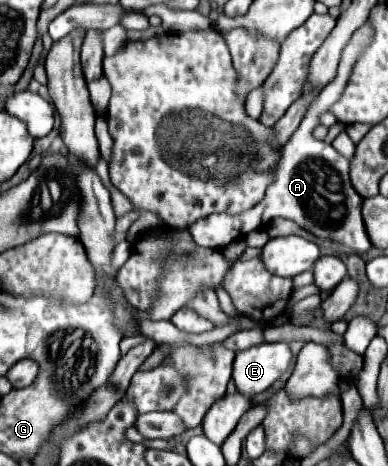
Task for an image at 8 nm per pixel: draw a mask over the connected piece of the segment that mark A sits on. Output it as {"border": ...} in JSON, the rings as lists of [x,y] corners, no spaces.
{"border":[[[366,20],[360,26],[360,30],[356,30],[356,36],[352,36],[352,40],[344,48],[344,56],[340,58],[340,68],[336,70],[336,80],[332,80],[332,84],[328,84],[328,88],[324,88],[324,92],[320,92],[320,96],[316,98],[316,104],[312,104],[308,108],[298,130],[282,146],[282,150],[280,150],[282,158],[276,166],[274,182],[268,186],[264,200],[238,216],[212,214],[208,218],[194,222],[194,226],[190,226],[190,232],[194,232],[196,244],[200,244],[204,248],[212,248],[212,250],[222,250],[230,242],[244,238],[248,232],[268,226],[268,222],[274,218],[288,218],[288,220],[294,220],[298,226],[302,226],[306,232],[320,236],[320,238],[338,240],[338,242],[346,244],[348,248],[356,250],[358,254],[364,254],[372,248],[372,244],[366,236],[362,214],[360,214],[362,198],[356,194],[356,190],[350,184],[350,176],[348,176],[350,160],[344,158],[342,154],[338,154],[324,140],[316,140],[312,136],[314,128],[320,124],[320,114],[328,112],[328,108],[336,100],[340,100],[340,92],[344,92],[344,84],[348,84],[348,76],[352,74],[354,64],[360,58],[360,52],[370,44],[370,40],[372,40],[372,24],[370,24],[370,20]]]}

